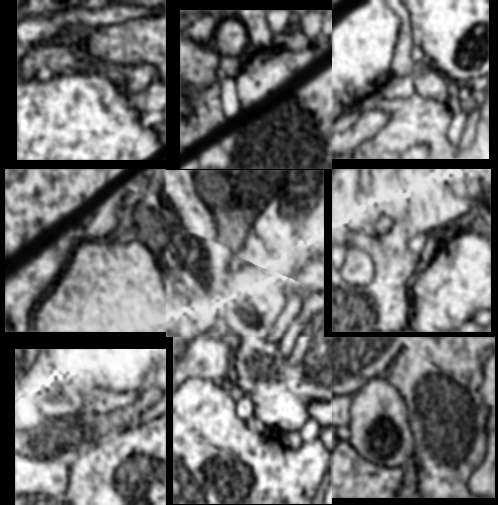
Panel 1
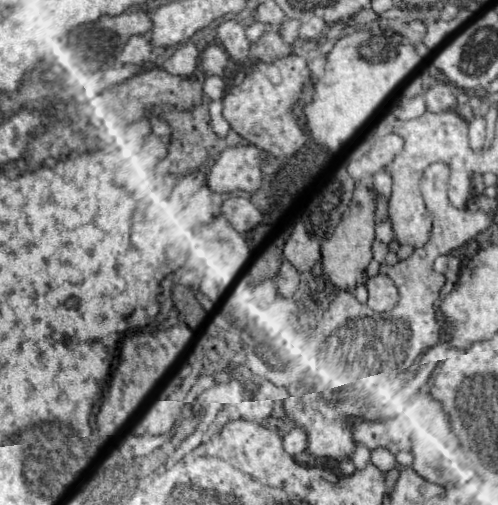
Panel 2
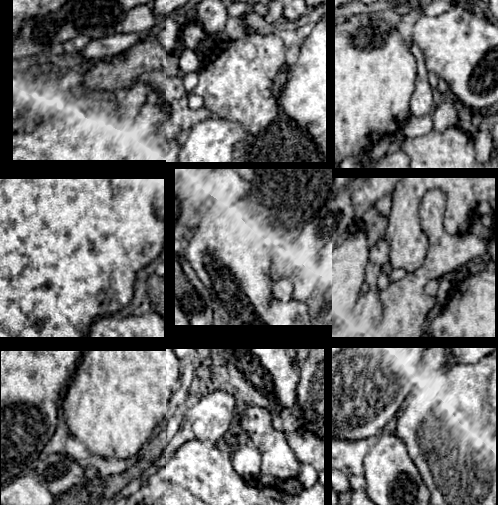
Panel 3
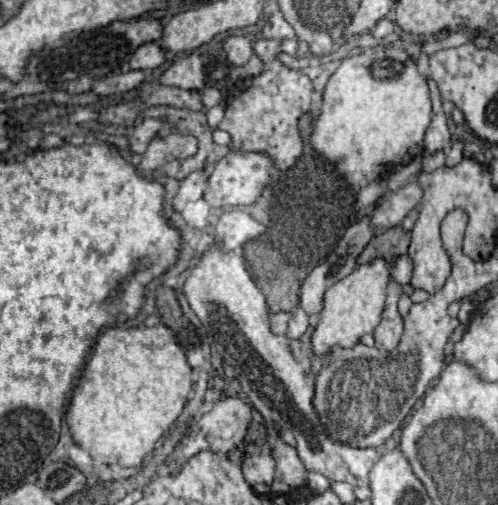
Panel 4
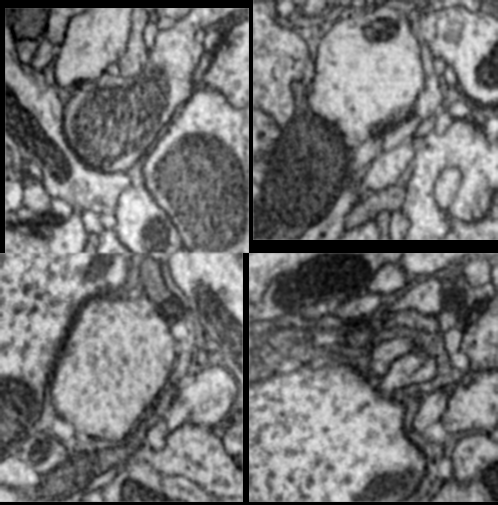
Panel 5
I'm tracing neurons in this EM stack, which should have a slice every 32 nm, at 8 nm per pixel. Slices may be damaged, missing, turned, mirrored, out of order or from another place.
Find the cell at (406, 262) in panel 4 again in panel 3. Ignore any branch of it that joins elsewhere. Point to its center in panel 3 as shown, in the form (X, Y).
(380, 254)

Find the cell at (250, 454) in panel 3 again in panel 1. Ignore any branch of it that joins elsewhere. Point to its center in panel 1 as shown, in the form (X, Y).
(245, 409)

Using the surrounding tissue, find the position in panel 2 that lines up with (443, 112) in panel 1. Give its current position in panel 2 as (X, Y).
(458, 123)

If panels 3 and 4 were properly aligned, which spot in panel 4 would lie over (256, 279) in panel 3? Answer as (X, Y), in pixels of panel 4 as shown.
(252, 314)

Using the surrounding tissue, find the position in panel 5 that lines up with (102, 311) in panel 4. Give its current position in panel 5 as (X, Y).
(84, 283)

